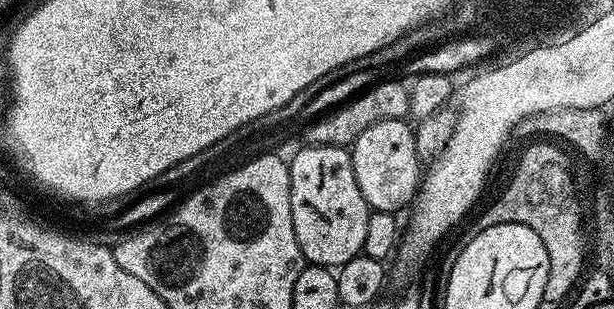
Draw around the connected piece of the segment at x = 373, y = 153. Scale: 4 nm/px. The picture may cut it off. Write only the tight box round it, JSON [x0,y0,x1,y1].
[351,120,419,213]

